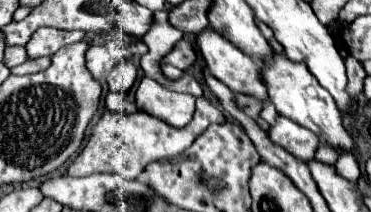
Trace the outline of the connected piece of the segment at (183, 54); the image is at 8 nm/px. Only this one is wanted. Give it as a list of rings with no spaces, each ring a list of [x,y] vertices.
[[[179,40],[175,48],[161,59],[160,65],[170,64],[179,70],[187,70],[195,62],[195,48],[187,40]]]

